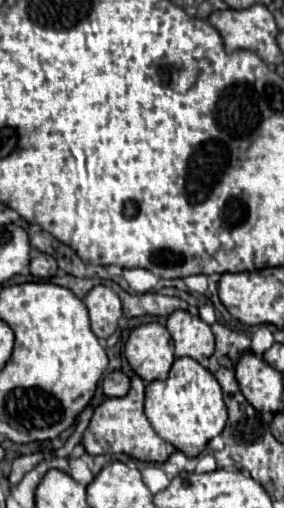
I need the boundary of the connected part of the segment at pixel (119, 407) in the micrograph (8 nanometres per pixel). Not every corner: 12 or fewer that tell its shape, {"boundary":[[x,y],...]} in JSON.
{"boundary":[[145,386],[103,400],[83,436],[87,454],[167,462],[145,416]]}

